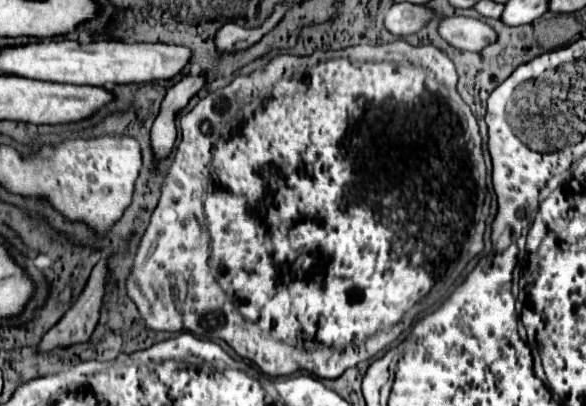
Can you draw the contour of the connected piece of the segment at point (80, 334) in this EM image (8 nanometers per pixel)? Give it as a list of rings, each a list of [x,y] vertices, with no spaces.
[[[100,260],[94,266],[90,280],[86,282],[78,300],[70,306],[70,310],[62,316],[62,320],[44,334],[40,342],[40,350],[48,352],[56,346],[70,346],[70,344],[86,342],[92,336],[96,322],[98,322],[106,276],[108,276],[106,260]]]

